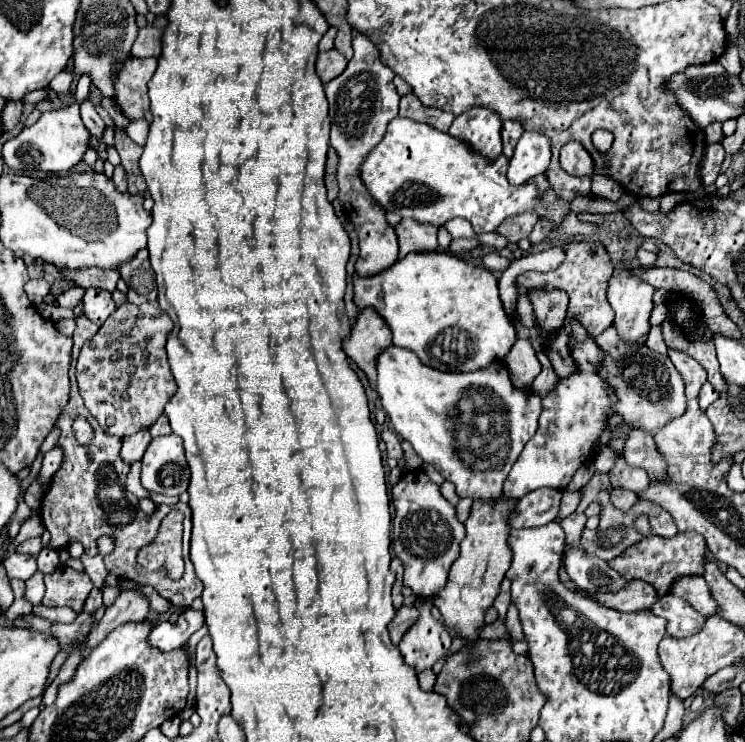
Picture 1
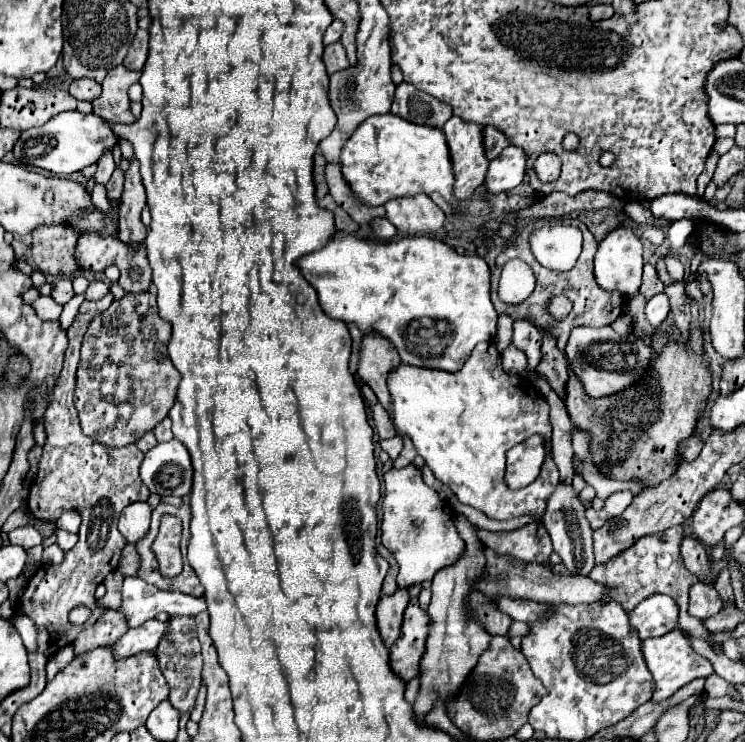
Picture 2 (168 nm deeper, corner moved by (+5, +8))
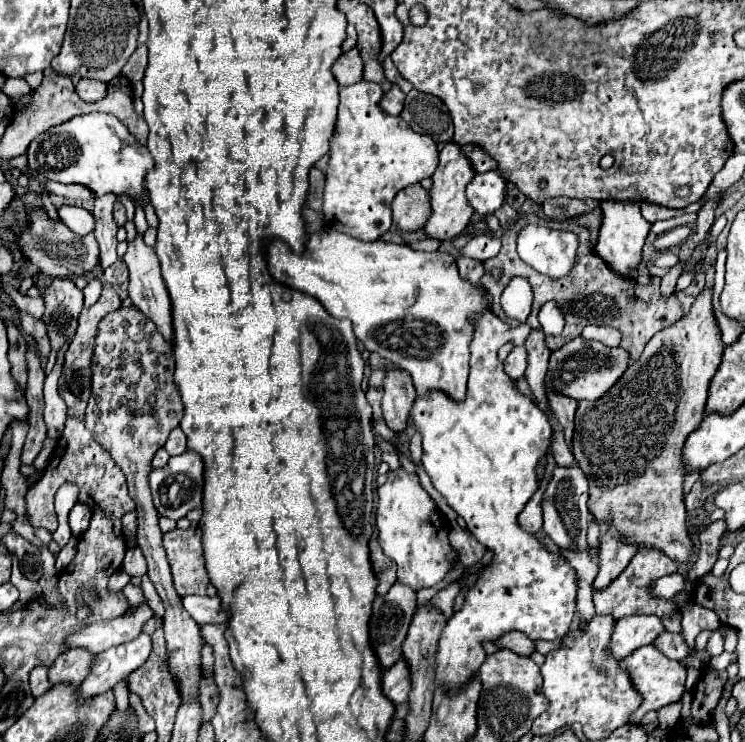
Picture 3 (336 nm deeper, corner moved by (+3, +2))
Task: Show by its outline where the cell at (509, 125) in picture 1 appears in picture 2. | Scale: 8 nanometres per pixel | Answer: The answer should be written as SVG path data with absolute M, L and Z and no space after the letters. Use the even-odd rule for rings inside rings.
M486 126L484 128L484 146L486 146L488 160L494 160L508 146L508 140L502 130L498 130L494 126Z

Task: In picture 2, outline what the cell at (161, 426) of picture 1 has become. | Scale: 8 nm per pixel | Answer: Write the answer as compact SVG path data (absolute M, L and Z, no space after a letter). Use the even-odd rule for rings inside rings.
M168 418L162 420L162 424L156 424L152 432L154 432L154 436L156 436L158 442L166 442L166 440L172 440L174 438L172 436L172 430L170 430L170 420Z

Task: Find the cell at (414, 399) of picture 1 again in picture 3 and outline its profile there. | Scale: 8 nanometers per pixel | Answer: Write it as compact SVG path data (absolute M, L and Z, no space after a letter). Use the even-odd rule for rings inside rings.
M494 312L474 314L472 316L474 336L470 342L470 380L468 394L464 402L454 402L446 394L426 394L418 396L410 412L410 420L416 426L416 432L422 434L422 466L430 476L434 488L444 496L448 506L464 518L466 528L476 536L476 540L490 552L494 558L480 572L476 582L466 590L462 608L446 622L434 664L434 682L436 688L442 688L446 694L458 694L466 684L472 682L480 670L486 652L482 642L496 642L504 634L518 630L530 640L556 640L568 634L574 610L576 610L576 572L562 560L558 554L548 552L534 534L528 534L518 524L518 514L524 510L532 494L538 490L536 484L536 464L550 448L552 428L544 412L526 396L522 396L514 382L504 374L502 362L498 360L498 348L506 342L526 342L532 328L528 322L512 328L502 322Z

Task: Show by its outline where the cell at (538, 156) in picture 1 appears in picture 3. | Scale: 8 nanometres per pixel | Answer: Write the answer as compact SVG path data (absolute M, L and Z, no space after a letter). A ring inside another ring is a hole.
M498 170L476 174L472 182L466 186L468 204L478 214L494 214L504 202L506 180L500 176Z

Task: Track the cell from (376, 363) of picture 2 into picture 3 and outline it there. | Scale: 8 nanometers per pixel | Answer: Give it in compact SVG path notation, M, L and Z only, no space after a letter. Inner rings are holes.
M388 370L384 380L382 412L388 428L392 428L396 434L406 430L414 400L416 390L412 378L404 370Z

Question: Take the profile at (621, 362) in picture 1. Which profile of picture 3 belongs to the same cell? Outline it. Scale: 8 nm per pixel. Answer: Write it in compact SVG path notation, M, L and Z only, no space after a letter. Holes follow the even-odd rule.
M574 338L566 342L560 350L550 354L550 364L544 378L544 390L564 394L568 398L580 400L598 400L604 396L616 380L628 368L628 352L622 348L608 348L600 342L588 342L584 338Z

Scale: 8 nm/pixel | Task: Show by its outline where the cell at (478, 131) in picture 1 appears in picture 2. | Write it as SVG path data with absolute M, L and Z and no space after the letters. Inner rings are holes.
M452 116L444 124L450 158L454 164L454 194L458 198L468 198L484 180L486 168L486 150L482 148L482 124L470 124L460 116Z

